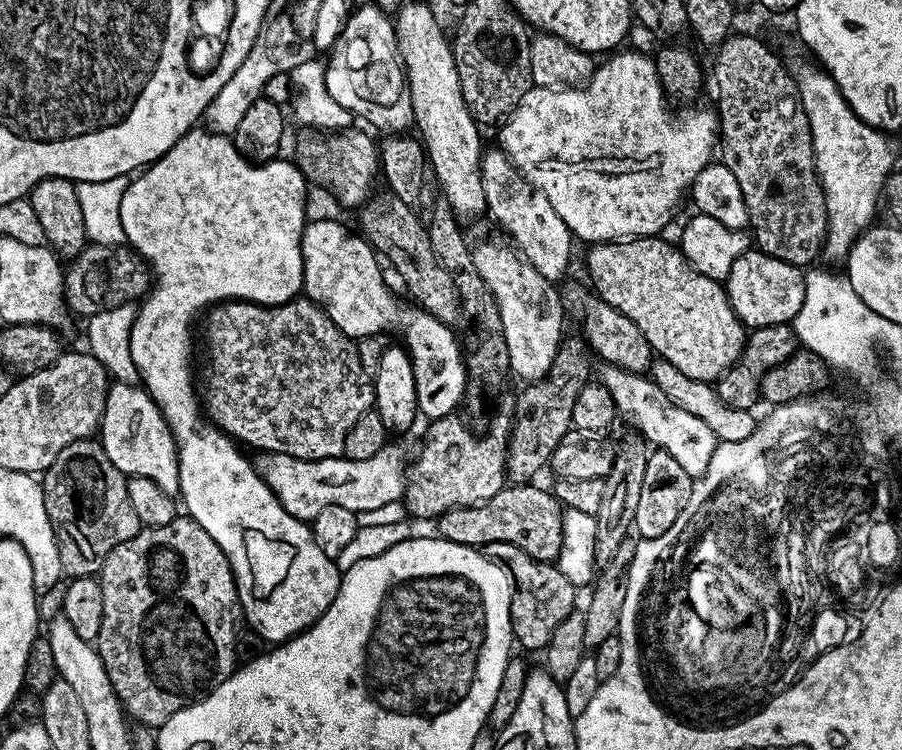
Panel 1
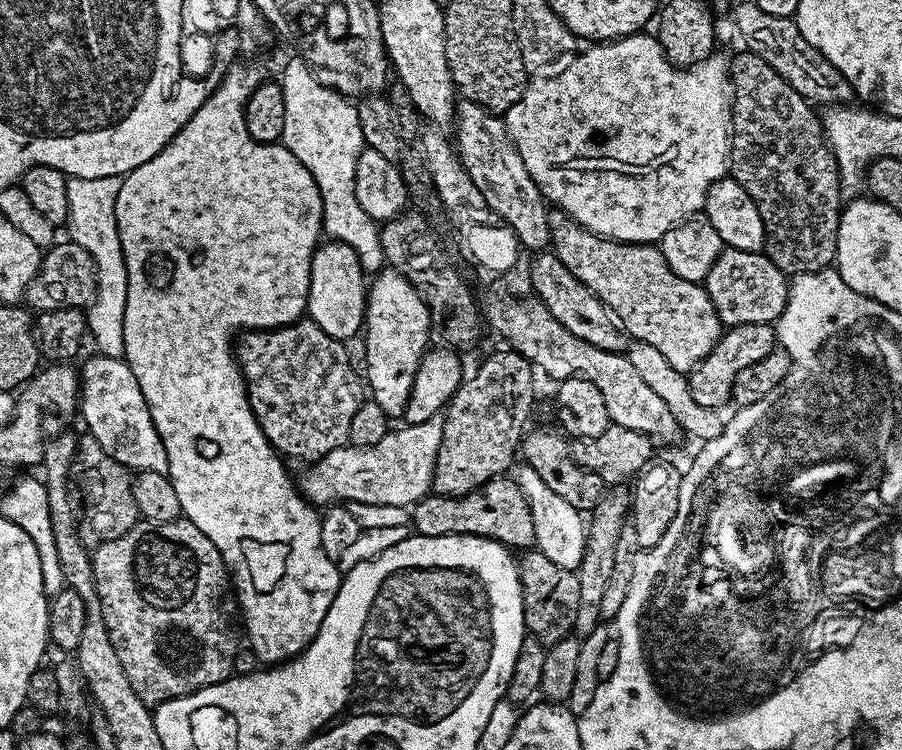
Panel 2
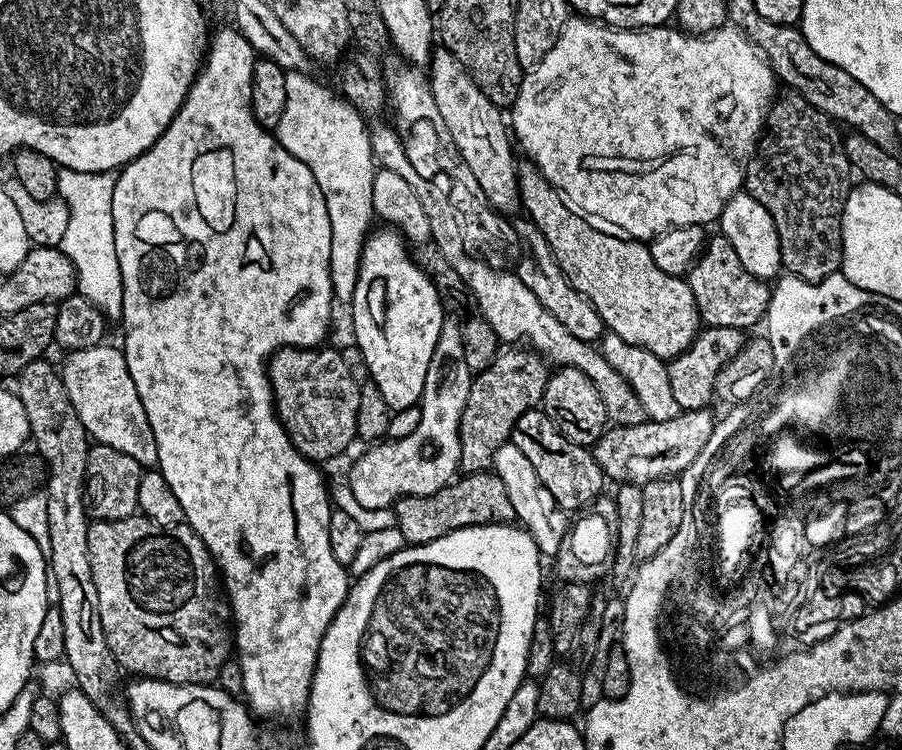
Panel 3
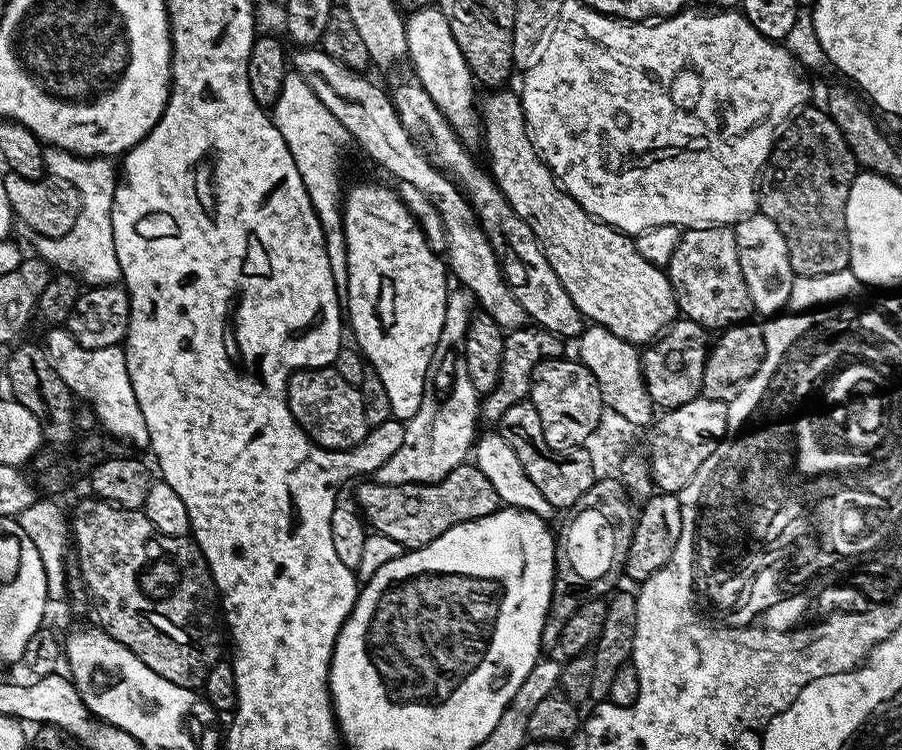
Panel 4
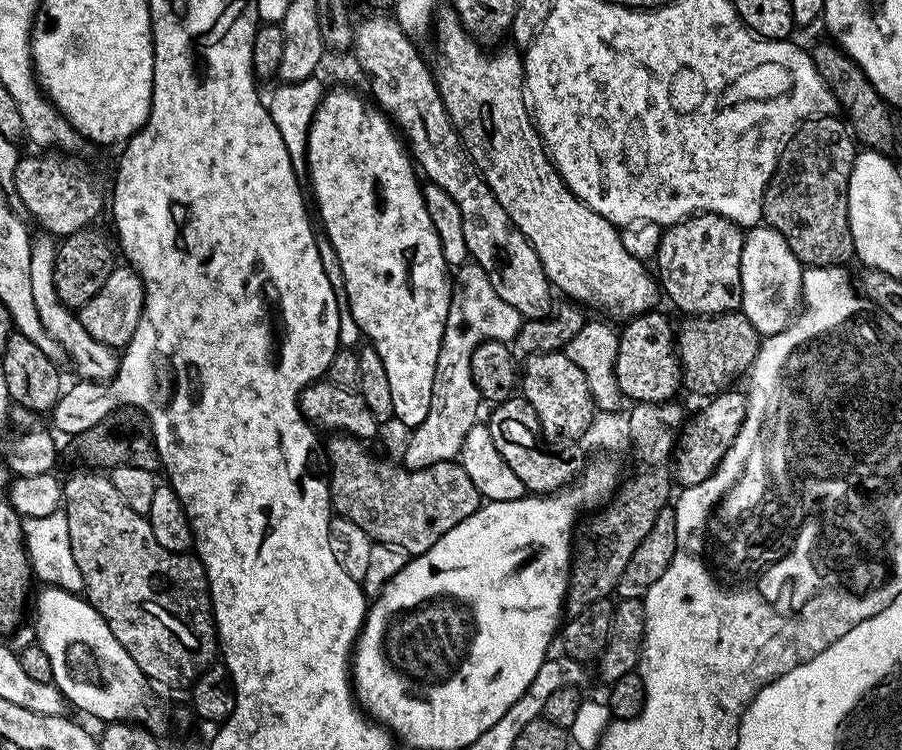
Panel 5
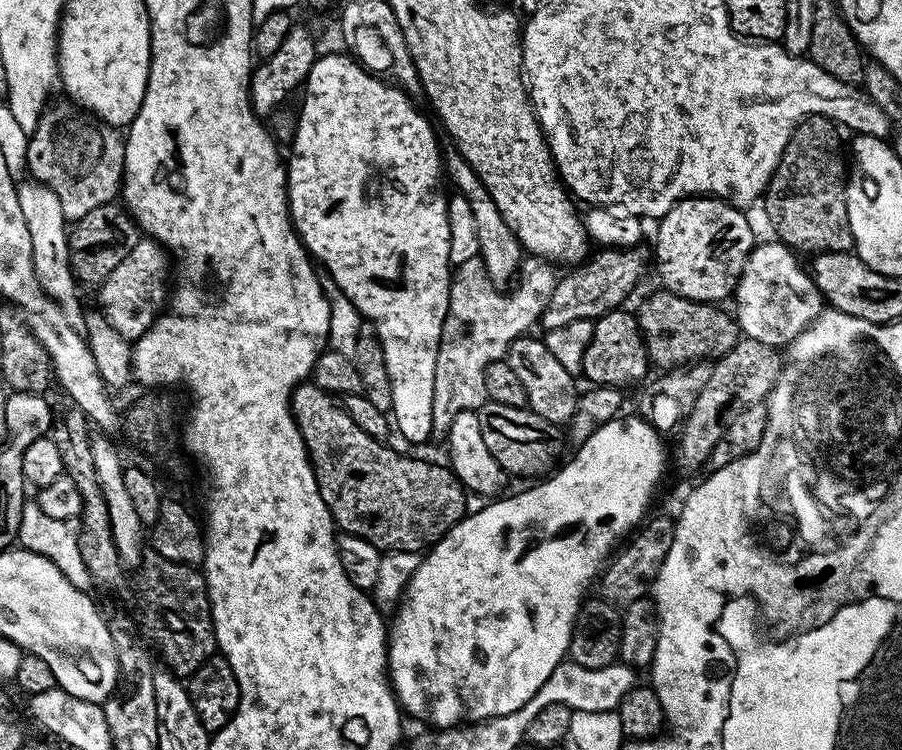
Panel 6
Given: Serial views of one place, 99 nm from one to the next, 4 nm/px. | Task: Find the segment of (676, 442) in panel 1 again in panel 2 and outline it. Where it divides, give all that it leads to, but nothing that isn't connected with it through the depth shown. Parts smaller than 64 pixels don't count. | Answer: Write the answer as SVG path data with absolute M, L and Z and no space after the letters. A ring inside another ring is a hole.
M509 298L510 300L492 300L486 304L486 320L500 336L509 340L515 351L521 352L537 369L540 368L553 382L568 380L571 376L583 376L594 382L606 398L606 410L611 423L626 426L626 430L638 430L649 438L659 434L664 440L672 440L681 435L682 429L670 412L670 406L646 386L646 382L634 370L627 355L619 352L598 350L590 342L582 342L578 334L570 334L562 322L558 322L536 298Z

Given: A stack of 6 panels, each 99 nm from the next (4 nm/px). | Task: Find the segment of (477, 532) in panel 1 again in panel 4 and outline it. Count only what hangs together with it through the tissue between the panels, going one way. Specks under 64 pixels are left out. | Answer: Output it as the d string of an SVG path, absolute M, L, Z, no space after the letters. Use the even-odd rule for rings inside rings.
M472 462L460 464L435 484L364 483L368 482L355 485L354 504L367 527L373 533L394 538L394 542L406 550L426 546L434 542L434 538L446 534L446 530L462 522L486 518L502 507L498 494L494 494L494 486L490 486L486 474L482 474L482 470L478 470Z

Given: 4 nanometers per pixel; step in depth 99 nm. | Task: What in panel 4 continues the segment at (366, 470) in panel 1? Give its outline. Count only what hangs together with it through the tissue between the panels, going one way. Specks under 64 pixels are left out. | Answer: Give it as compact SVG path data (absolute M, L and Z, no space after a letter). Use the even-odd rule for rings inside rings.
M467 290L459 291L448 293L442 334L434 346L434 354L426 370L422 406L418 414L414 414L414 418L404 424L402 446L398 446L398 451L382 462L374 474L375 483L435 484L446 478L450 470L465 463L473 451L478 439L476 416L478 420L482 412L482 400L474 386L470 386L470 374L466 374L464 343L474 315L474 297Z

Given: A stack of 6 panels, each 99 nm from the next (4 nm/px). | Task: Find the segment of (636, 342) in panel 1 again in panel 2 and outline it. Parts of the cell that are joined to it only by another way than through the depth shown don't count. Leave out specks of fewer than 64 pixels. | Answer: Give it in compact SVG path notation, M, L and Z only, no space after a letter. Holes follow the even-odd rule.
M544 250L537 256L540 257L536 261L533 259L530 264L531 291L546 306L546 310L550 310L554 319L562 322L570 334L578 334L582 342L590 342L590 346L598 346L598 350L623 353L629 347L630 337L620 321L613 316L612 309L607 308L585 284L578 282L578 278L574 278L574 274L562 266L555 252Z

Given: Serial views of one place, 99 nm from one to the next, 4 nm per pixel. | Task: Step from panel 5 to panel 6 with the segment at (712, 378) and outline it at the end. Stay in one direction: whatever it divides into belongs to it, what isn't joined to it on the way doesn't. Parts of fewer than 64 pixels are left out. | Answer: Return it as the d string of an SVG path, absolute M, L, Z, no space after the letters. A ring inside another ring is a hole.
M659 290L638 311L638 323L648 345L648 354L653 365L660 370L675 370L697 362L708 362L727 354L742 339L739 324L731 315L723 312L723 307L710 304L696 304L667 290Z

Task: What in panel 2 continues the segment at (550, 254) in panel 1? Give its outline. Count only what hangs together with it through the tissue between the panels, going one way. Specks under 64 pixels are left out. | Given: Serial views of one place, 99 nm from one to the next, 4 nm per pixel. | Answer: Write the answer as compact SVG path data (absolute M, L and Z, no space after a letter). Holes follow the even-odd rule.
M461 99L456 105L455 128L455 150L470 181L482 194L486 207L494 215L501 216L496 218L512 228L525 249L547 249L552 238L549 205L534 178L530 178L530 170L526 170L526 162L522 162L522 154L518 154L503 119L497 113L487 112L472 100Z

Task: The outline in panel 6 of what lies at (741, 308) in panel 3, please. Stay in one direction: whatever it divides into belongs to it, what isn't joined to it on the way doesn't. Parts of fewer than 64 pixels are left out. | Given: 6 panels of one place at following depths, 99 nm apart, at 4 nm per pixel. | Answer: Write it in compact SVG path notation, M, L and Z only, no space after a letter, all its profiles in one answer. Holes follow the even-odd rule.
M688 196L678 201L657 223L654 268L660 271L661 285L696 304L716 306L727 296L729 299L736 291L745 260L758 243L748 215L715 196Z

